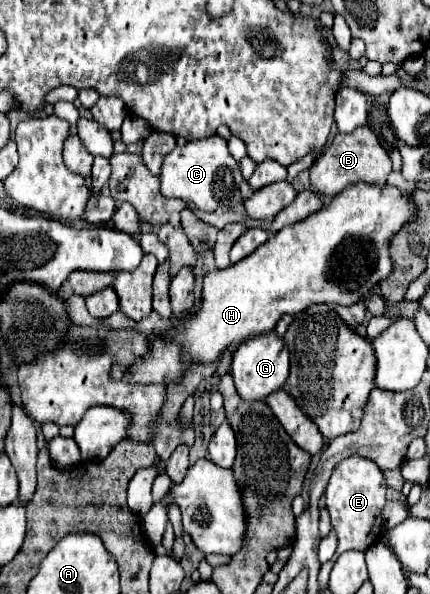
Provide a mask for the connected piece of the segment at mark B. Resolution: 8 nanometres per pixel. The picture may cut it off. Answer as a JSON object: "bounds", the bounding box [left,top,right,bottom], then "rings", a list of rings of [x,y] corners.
{"bounds":[310,126,392,198],"rings":[[[362,126],[350,134],[336,134],[334,136],[332,144],[312,164],[310,184],[316,194],[332,198],[356,182],[384,186],[390,172],[392,172],[392,162],[388,158],[388,152],[382,148],[376,134],[368,126]]]}

